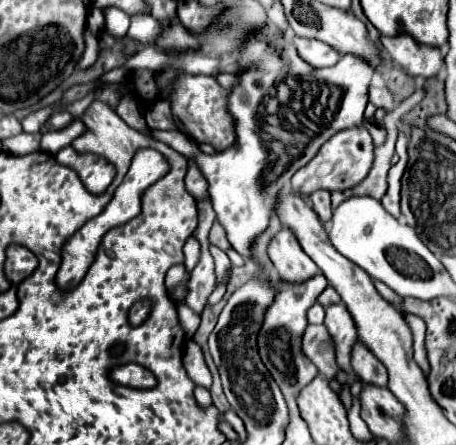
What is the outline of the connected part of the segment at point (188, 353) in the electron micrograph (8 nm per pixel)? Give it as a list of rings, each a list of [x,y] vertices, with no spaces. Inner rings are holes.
[[[188,340],[184,344],[183,357],[182,361],[184,361],[184,369],[186,369],[186,373],[188,373],[188,377],[196,383],[196,385],[200,385],[200,387],[206,387],[208,389],[208,385],[212,385],[212,375],[210,375],[210,371],[208,371],[208,367],[206,367],[206,363],[204,363],[204,357],[202,357],[201,347],[195,343],[191,342],[193,340]]]

